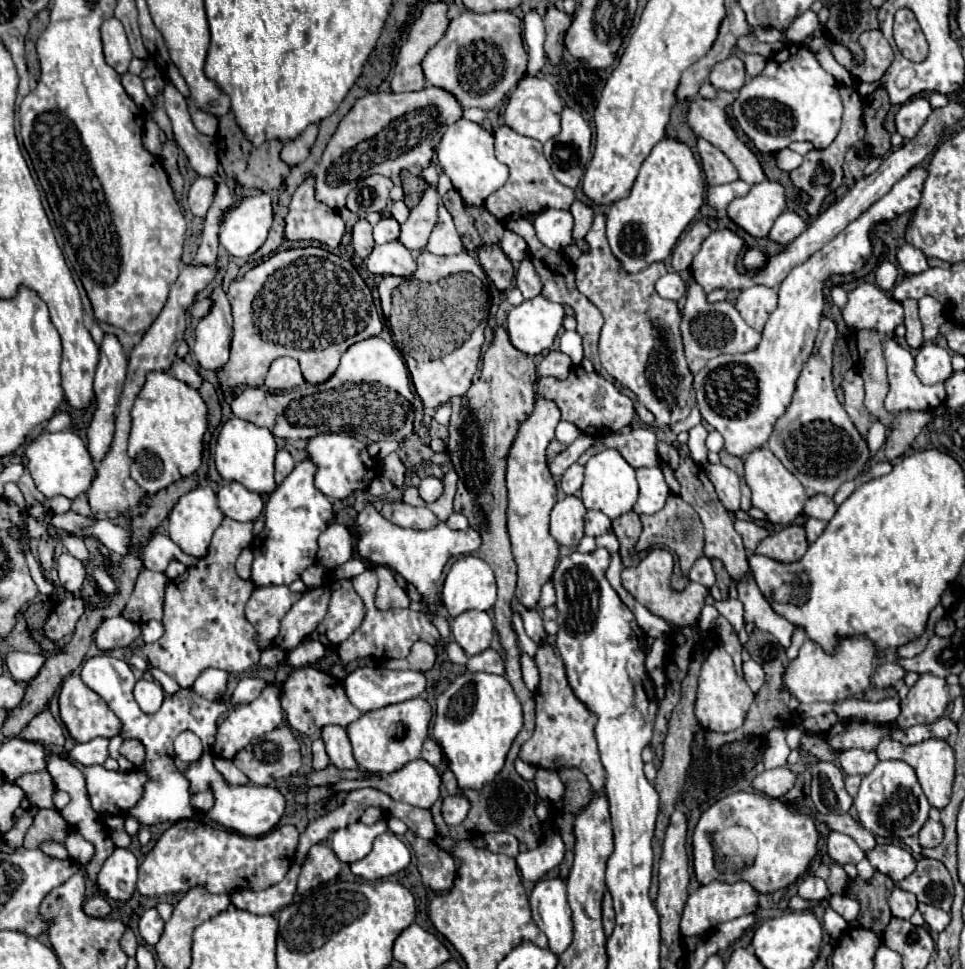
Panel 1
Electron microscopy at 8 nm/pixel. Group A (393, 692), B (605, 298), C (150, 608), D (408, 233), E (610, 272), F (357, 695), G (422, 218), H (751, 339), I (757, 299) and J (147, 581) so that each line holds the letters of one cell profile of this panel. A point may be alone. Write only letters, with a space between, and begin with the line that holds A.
A F
B E
C J
D G
H
I

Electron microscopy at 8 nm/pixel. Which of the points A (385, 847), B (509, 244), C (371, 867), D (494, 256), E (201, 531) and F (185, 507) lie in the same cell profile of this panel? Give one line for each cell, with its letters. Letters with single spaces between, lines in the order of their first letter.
A C
B
D
E F

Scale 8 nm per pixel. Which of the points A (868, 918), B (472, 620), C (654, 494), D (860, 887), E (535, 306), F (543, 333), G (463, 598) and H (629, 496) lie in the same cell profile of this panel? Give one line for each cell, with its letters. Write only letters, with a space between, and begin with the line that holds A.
A D
B
C
E F
G
H

